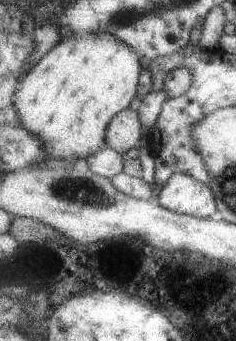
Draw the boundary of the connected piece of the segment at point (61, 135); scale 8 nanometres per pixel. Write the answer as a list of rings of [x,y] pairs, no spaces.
[[[87,31],[84,35],[74,35],[63,39],[60,44],[57,44],[50,54],[47,54],[43,60],[37,65],[33,66],[30,73],[27,74],[25,81],[21,84],[20,90],[16,95],[16,104],[20,109],[20,116],[22,117],[23,127],[29,130],[31,133],[37,134],[45,143],[46,150],[49,152],[51,158],[55,159],[67,159],[70,162],[78,162],[81,159],[87,159],[94,153],[101,151],[101,146],[106,144],[108,136],[109,126],[115,119],[117,114],[129,109],[133,100],[140,94],[141,80],[144,72],[144,64],[142,63],[142,57],[140,53],[133,49],[131,45],[126,44],[119,37],[114,36],[112,33]]]

